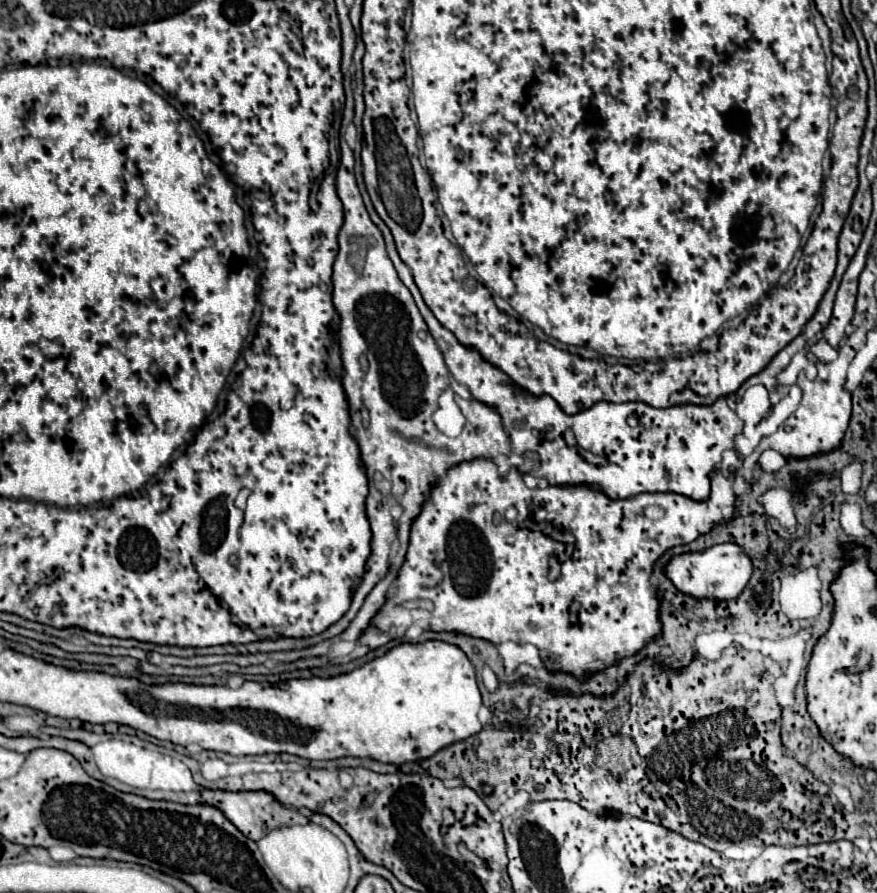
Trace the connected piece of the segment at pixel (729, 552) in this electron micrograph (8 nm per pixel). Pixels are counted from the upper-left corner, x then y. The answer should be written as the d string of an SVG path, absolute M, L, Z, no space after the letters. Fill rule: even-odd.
M733 543L713 545L697 553L675 555L669 561L669 565L665 565L665 575L667 579L671 579L671 583L677 587L679 593L691 595L695 599L715 599L715 601L727 601L741 595L741 591L749 583L751 571L753 571L753 563L749 555L745 555L743 549Z

